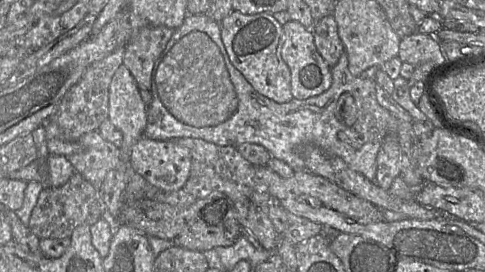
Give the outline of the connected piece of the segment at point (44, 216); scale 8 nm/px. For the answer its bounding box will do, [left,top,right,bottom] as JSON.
[29,172,108,239]

